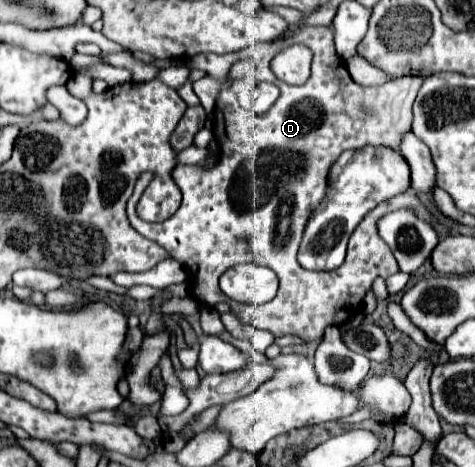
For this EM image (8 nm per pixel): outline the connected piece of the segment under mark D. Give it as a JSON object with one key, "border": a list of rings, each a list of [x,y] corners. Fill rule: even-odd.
{"border":[[[320,26],[302,28],[286,40],[256,44],[254,48],[246,48],[234,56],[220,56],[220,66],[224,68],[216,74],[212,74],[216,54],[198,54],[188,60],[188,68],[202,70],[206,66],[210,76],[226,76],[226,62],[230,68],[232,60],[238,58],[252,60],[256,80],[276,84],[280,88],[280,98],[266,114],[256,116],[252,110],[240,108],[236,86],[228,86],[226,82],[214,108],[214,138],[218,138],[216,144],[220,146],[218,162],[204,172],[186,172],[186,166],[182,164],[172,170],[172,178],[180,186],[184,198],[178,212],[162,224],[144,222],[136,214],[136,204],[152,180],[152,174],[144,172],[136,182],[132,198],[128,200],[128,220],[144,238],[158,242],[174,260],[186,266],[192,274],[192,290],[198,304],[214,308],[216,304],[226,302],[246,324],[268,330],[276,338],[298,334],[306,342],[318,342],[326,326],[338,326],[338,322],[344,324],[362,308],[362,298],[378,276],[388,278],[396,274],[394,254],[376,232],[376,220],[380,216],[408,208],[414,210],[418,218],[428,222],[440,238],[450,236],[450,230],[432,216],[432,212],[412,190],[408,190],[406,194],[398,194],[366,214],[354,230],[354,242],[348,244],[348,254],[340,268],[332,272],[308,272],[296,258],[306,222],[320,206],[320,198],[326,194],[330,164],[350,148],[390,146],[398,150],[402,144],[402,134],[412,130],[412,102],[422,86],[422,78],[404,76],[382,86],[356,84],[334,50],[332,28]],[[292,44],[304,44],[314,54],[310,78],[302,86],[292,86],[278,80],[270,68],[270,60]],[[244,262],[260,264],[246,264],[246,288],[254,286],[254,292],[274,292],[276,298],[270,300],[268,306],[240,304],[220,292],[218,278],[234,264]]]}

